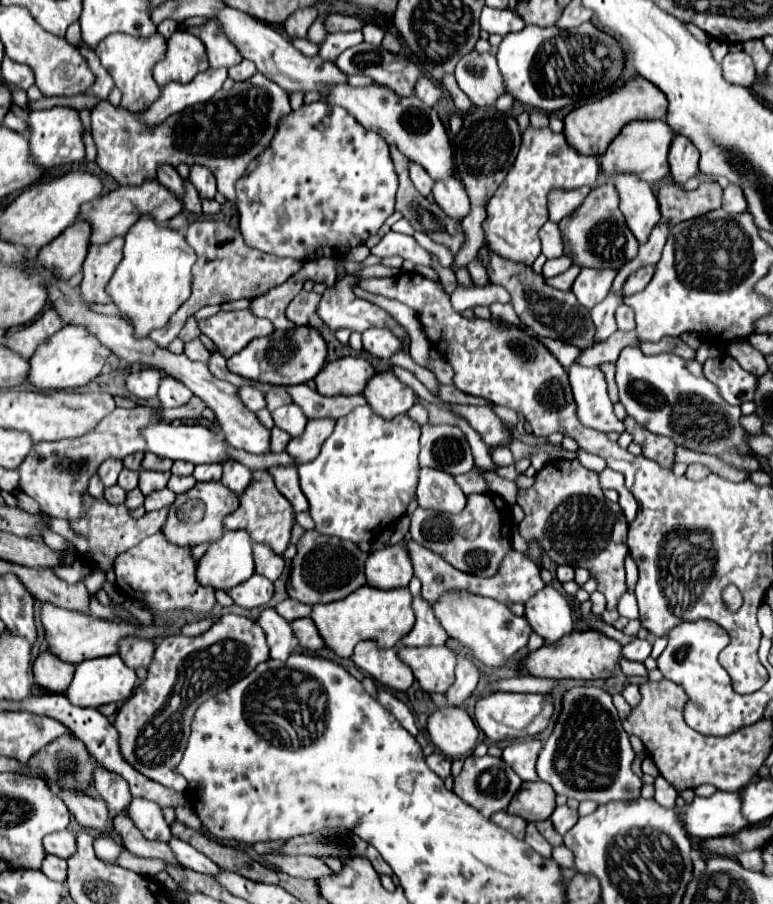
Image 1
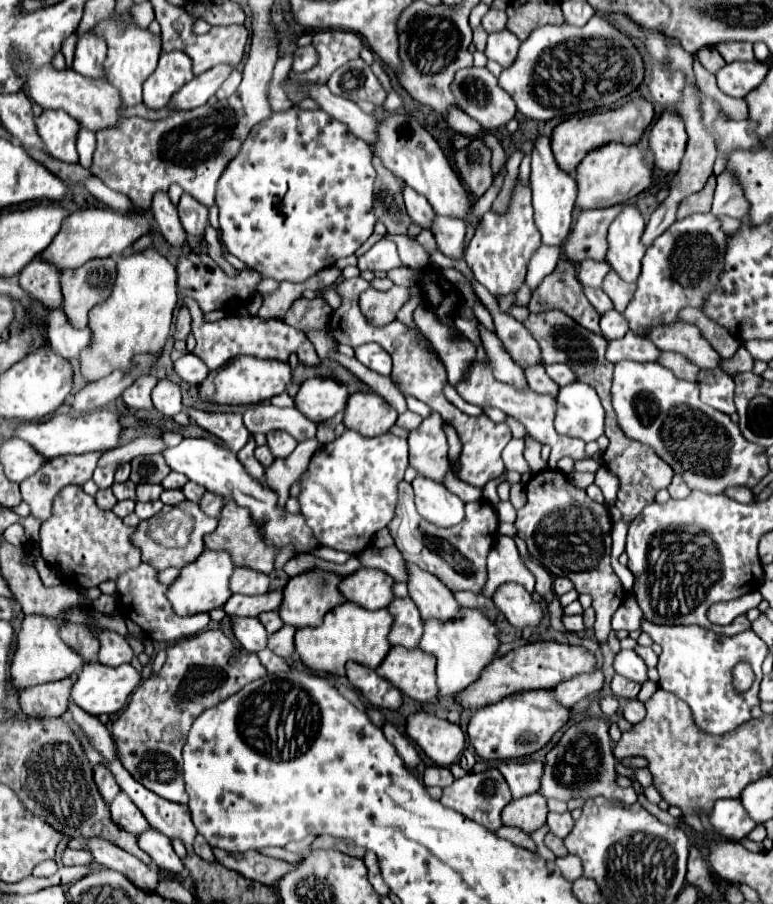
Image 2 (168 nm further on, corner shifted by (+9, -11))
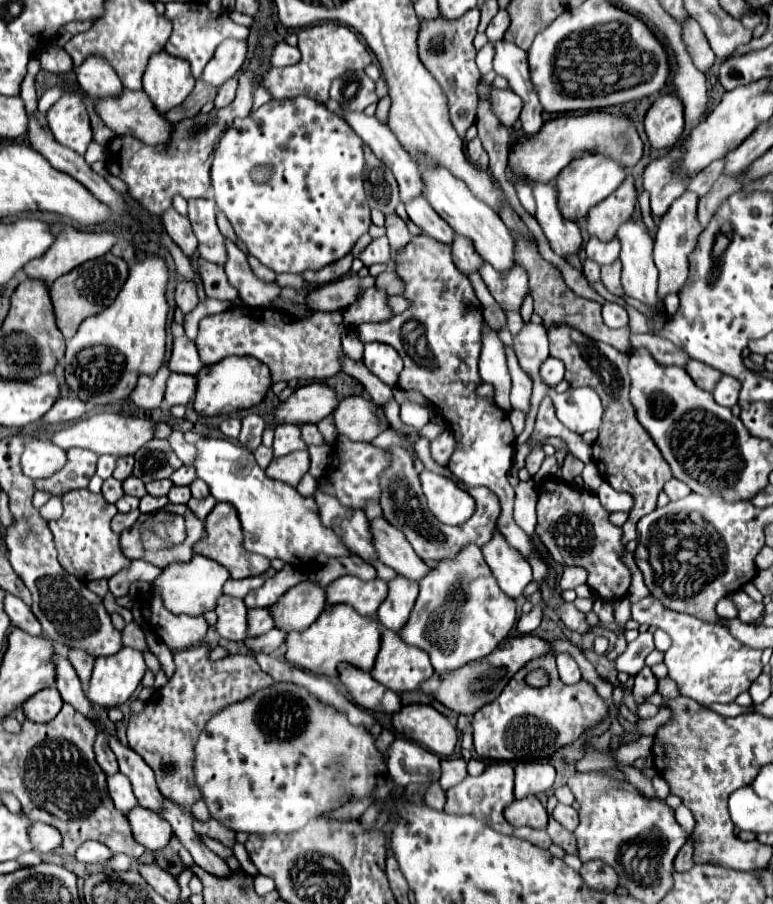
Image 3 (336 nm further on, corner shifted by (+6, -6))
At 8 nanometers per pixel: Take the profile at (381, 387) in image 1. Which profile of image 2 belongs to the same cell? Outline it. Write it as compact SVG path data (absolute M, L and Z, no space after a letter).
M355 393L347 399L347 405L345 405L345 417L343 417L343 425L347 429L353 429L353 431L359 431L363 437L377 437L381 433L387 433L397 421L397 411L385 403L379 395L375 393Z

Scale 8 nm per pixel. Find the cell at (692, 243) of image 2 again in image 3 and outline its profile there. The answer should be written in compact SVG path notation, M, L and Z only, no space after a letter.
M688 192L682 194L672 206L670 210L662 216L658 230L656 230L656 238L654 238L654 264L658 268L658 298L664 300L668 294L672 292L680 292L684 282L688 280L688 256L696 250L698 246L698 236L702 234L704 226L698 222L698 198L696 194Z

